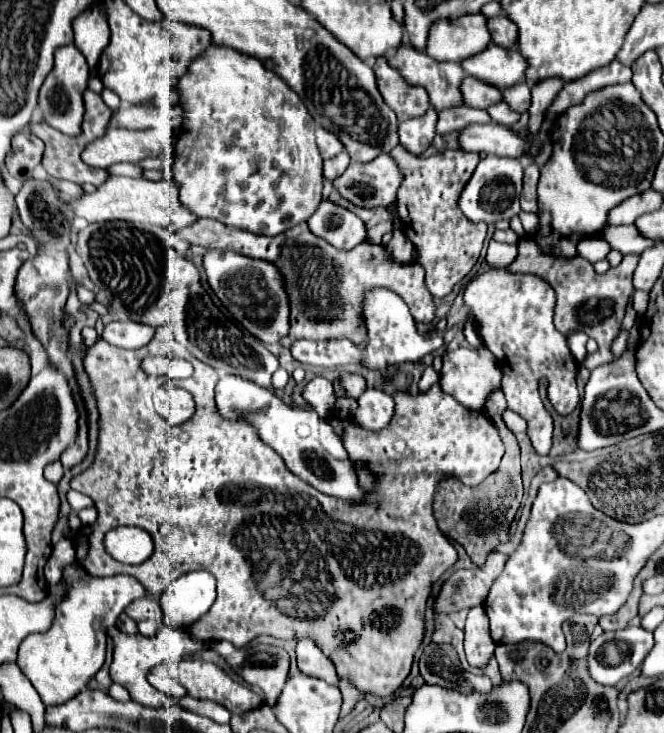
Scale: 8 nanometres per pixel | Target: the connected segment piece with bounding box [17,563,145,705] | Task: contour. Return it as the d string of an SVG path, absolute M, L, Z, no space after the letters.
M75 563L63 569L65 595L55 603L53 625L45 633L29 635L21 647L17 665L29 677L45 705L59 705L77 695L97 675L105 663L109 629L117 623L125 607L145 595L143 585L129 575L93 577L77 569Z

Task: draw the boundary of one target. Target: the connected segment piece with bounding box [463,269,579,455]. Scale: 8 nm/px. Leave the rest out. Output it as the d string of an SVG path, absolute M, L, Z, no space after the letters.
M489 269L467 285L463 299L479 319L483 343L499 359L503 369L503 393L509 409L527 421L527 435L537 453L547 455L551 449L553 419L541 403L539 379L547 377L549 399L557 411L569 413L579 403L579 391L575 385L577 363L567 347L567 337L553 325L555 291L537 275Z

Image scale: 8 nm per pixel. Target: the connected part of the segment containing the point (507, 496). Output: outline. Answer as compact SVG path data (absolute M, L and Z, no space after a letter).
M503 461L495 473L491 473L481 485L467 487L455 477L441 481L433 497L433 511L439 529L459 543L475 565L483 565L485 557L499 545L507 541L507 529L513 521L523 497L521 467L519 461Z

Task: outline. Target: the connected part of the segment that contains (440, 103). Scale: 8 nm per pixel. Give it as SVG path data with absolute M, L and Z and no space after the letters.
M401 43L387 61L389 61L389 65L393 65L393 69L401 71L401 77L405 77L405 81L409 85L419 85L419 87L427 89L429 101L437 111L455 107L455 105L463 105L463 99L459 93L459 83L465 77L465 73L459 67L459 63L437 63L425 51L413 49L413 45L405 45L405 43Z

